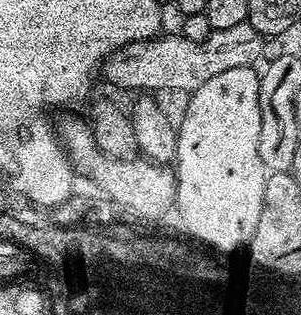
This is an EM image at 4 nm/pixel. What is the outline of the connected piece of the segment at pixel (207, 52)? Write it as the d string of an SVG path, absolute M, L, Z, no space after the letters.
M248 22L241 23L240 25L232 25L229 29L220 29L219 31L211 31L210 36L204 41L188 41L181 33L174 33L174 35L159 34L152 39L138 39L135 43L124 45L120 49L116 49L111 55L106 56L100 64L100 75L107 79L114 87L131 87L132 90L138 91L143 87L143 92L154 93L150 91L186 91L185 93L192 93L196 89L200 89L200 85L204 85L204 81L212 81L212 77L217 77L219 73L228 73L228 69L236 69L240 67L251 67L259 60L259 49L261 40L259 33Z

